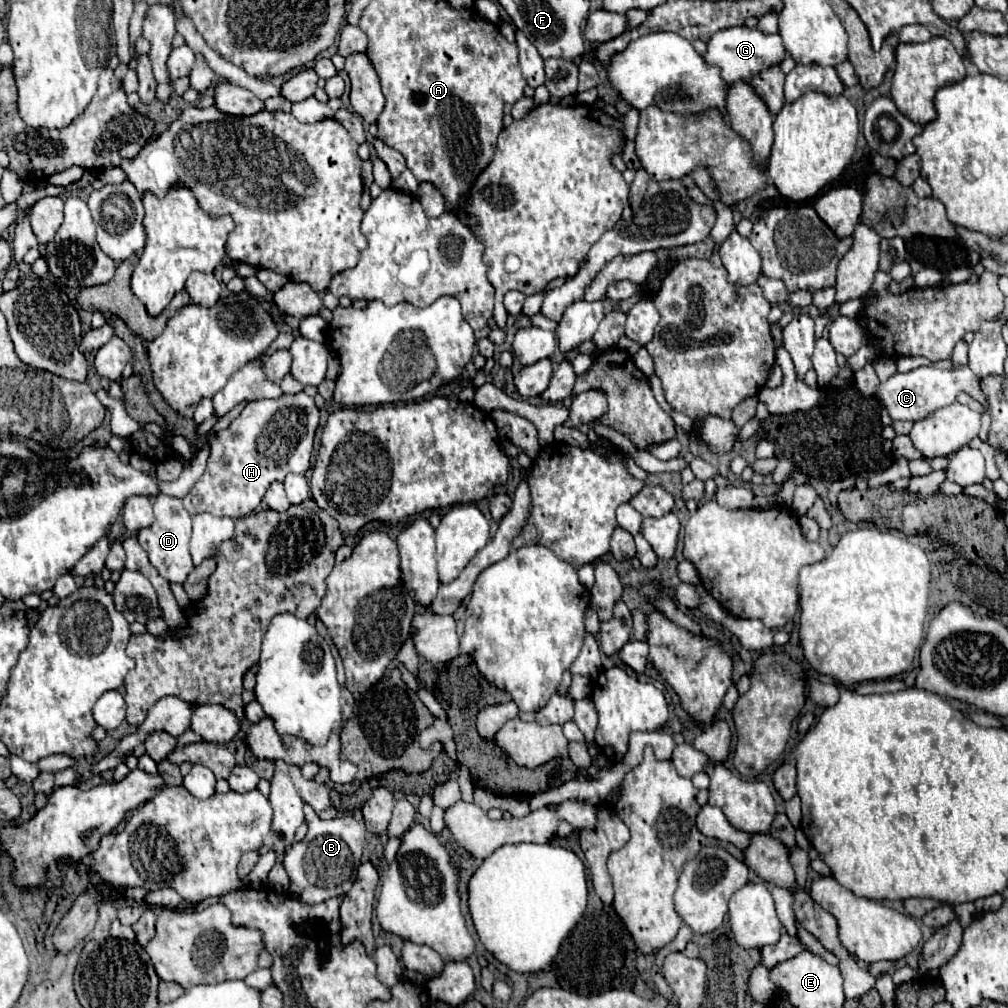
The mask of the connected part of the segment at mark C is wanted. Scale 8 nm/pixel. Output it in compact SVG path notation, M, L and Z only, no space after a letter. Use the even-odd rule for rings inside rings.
M967 365L963 367L951 367L951 369L937 369L937 367L917 367L913 371L907 373L895 373L893 377L889 377L887 381L879 383L877 391L875 391L875 399L885 407L885 411L889 413L889 417L893 421L899 419L907 419L907 421L919 421L923 419L927 413L947 407L955 401L957 393L965 391L967 395L971 395L975 401L979 401L983 405L983 429L979 433L981 439L987 437L989 425L991 425L991 417L989 417L989 407L987 407L987 399L979 387L979 379L971 373L971 369Z

